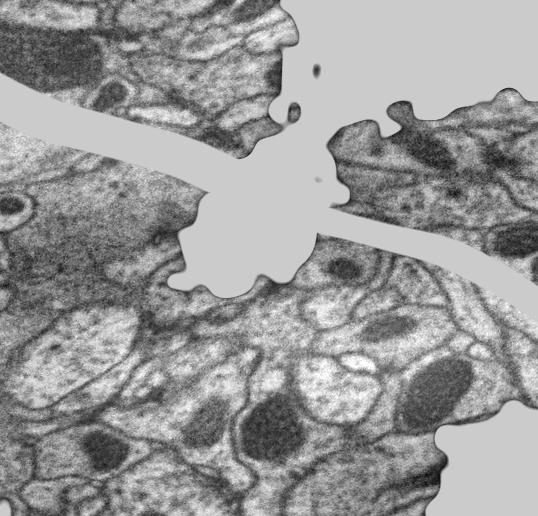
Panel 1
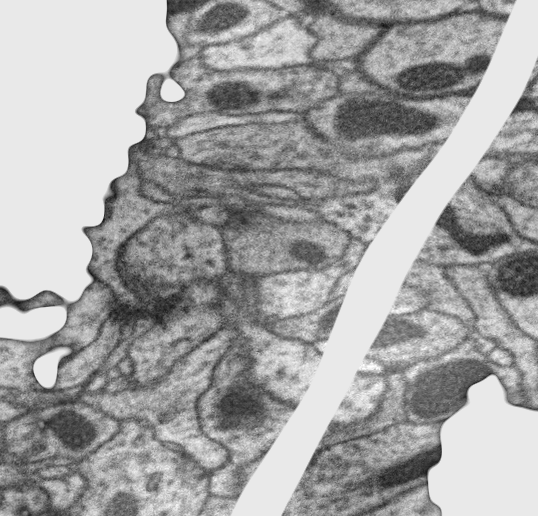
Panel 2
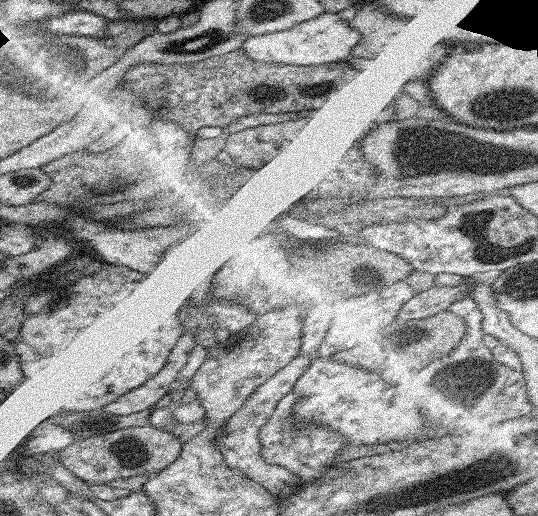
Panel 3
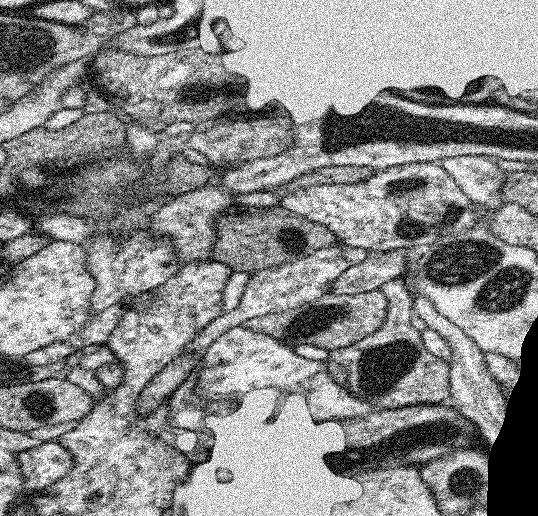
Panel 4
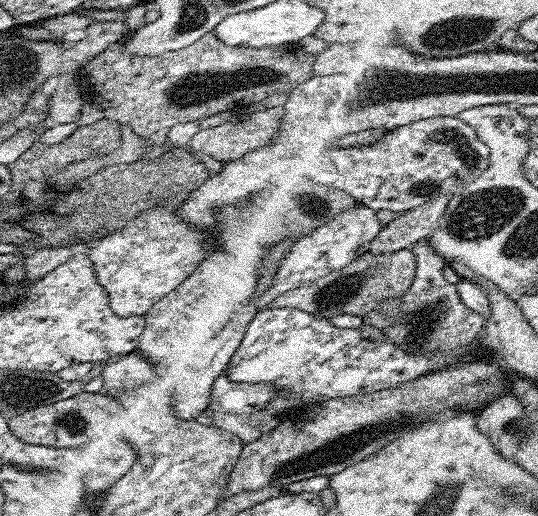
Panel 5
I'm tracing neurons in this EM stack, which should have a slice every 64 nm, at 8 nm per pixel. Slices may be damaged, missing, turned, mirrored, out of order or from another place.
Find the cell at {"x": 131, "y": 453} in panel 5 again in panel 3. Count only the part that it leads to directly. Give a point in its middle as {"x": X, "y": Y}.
{"x": 130, "y": 513}

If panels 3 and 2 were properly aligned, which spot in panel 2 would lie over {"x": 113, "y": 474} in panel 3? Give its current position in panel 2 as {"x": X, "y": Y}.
{"x": 50, "y": 451}

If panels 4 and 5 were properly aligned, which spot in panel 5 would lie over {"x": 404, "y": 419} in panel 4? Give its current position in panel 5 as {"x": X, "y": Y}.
{"x": 452, "y": 375}

